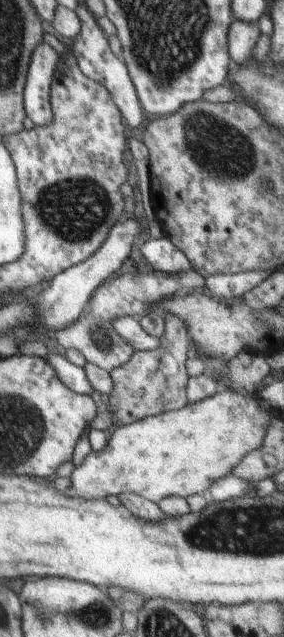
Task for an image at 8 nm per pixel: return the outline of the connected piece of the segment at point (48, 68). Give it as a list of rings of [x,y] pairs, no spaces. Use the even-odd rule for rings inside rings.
[[[48,45],[38,46],[29,66],[25,85],[25,109],[35,126],[53,123],[52,88],[60,67],[60,55]]]

